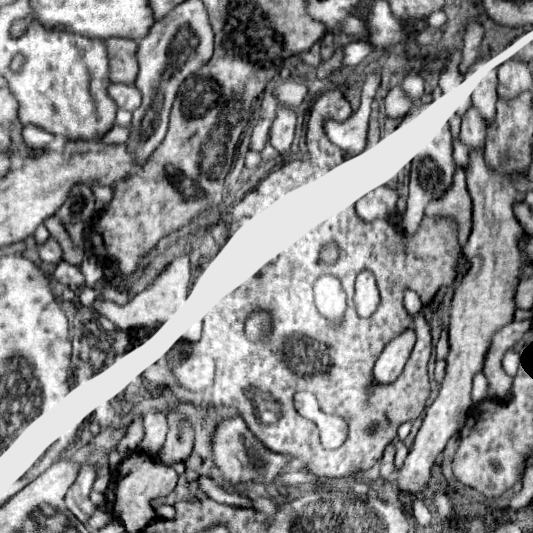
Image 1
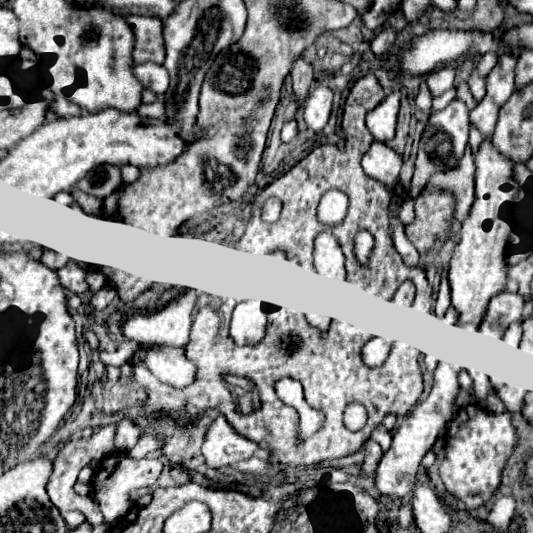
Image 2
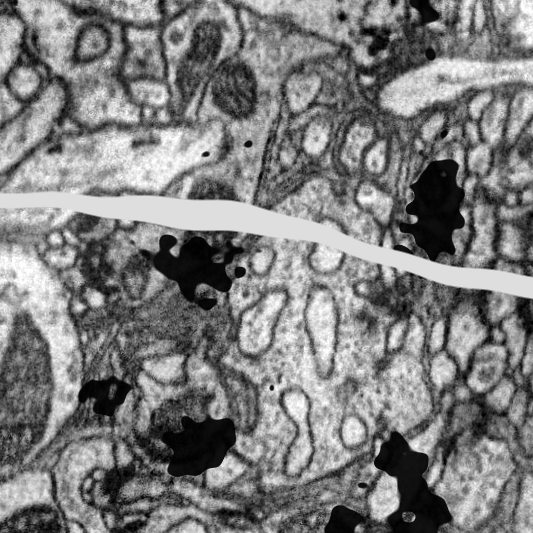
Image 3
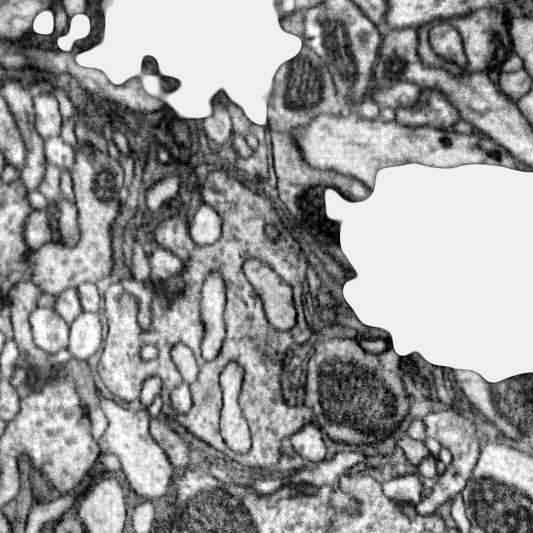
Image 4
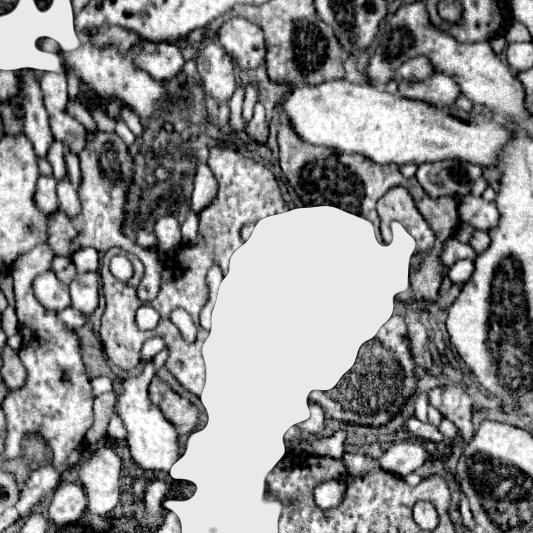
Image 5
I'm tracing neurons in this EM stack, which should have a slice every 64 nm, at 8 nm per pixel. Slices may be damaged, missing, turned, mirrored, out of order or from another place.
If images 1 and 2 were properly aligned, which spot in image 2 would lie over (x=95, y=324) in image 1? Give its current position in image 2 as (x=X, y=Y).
(x=101, y=332)

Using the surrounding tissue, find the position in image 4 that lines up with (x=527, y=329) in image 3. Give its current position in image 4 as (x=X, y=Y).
(x=4, y=295)

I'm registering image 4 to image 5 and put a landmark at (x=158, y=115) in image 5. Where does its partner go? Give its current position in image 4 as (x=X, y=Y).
(x=155, y=149)

